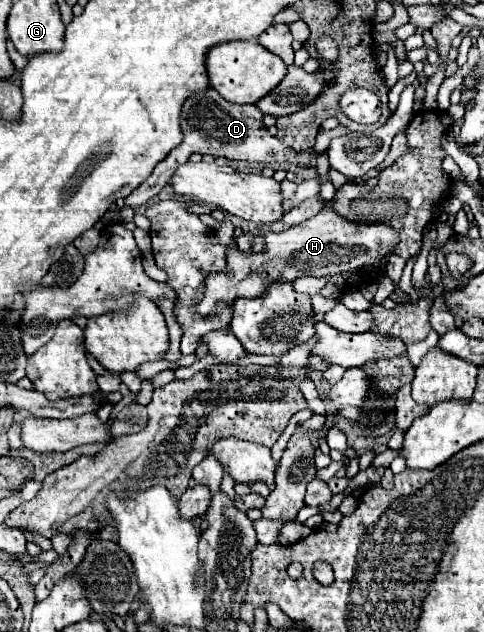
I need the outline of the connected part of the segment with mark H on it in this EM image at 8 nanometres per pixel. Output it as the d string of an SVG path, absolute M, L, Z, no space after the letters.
M330 203L316 217L300 223L298 227L292 227L292 229L288 229L284 233L268 233L264 237L268 251L264 251L264 253L244 253L244 251L240 251L234 237L235 227L228 219L224 220L219 222L220 227L215 233L221 244L232 245L232 247L228 249L226 254L226 273L212 273L206 279L204 299L196 305L196 311L202 317L214 313L218 301L226 301L228 305L232 305L238 297L248 297L248 299L260 297L268 289L270 281L294 281L298 277L310 277L310 275L312 277L338 275L338 273L352 271L352 269L368 269L368 271L372 271L372 269L376 269L380 265L380 261L382 261L384 255L388 255L388 253L392 253L396 249L396 243L398 243L398 233L394 233L394 229L390 229L390 225L346 221L344 217L338 217L338 213L332 211L332 205Z

